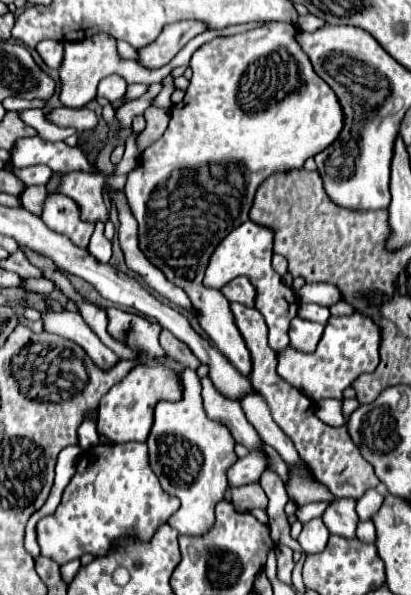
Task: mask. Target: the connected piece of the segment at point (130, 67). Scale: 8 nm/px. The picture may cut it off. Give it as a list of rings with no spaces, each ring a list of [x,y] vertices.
[[[232,26],[222,30],[206,30],[191,39],[166,66],[158,70],[148,70],[138,65],[135,61],[123,61],[123,59],[119,59],[117,49],[115,49],[115,39],[113,39],[111,35],[99,33],[99,35],[91,36],[91,39],[65,43],[63,63],[61,63],[61,67],[59,67],[61,85],[63,85],[63,87],[61,87],[61,101],[63,101],[65,107],[73,107],[73,109],[79,109],[79,107],[87,105],[91,99],[95,99],[97,83],[99,83],[103,77],[111,75],[111,73],[121,75],[121,77],[127,81],[127,85],[131,85],[131,83],[145,83],[151,85],[152,83],[161,82],[175,67],[189,66],[192,54],[201,47],[201,45],[215,38],[228,37],[232,34]]]

